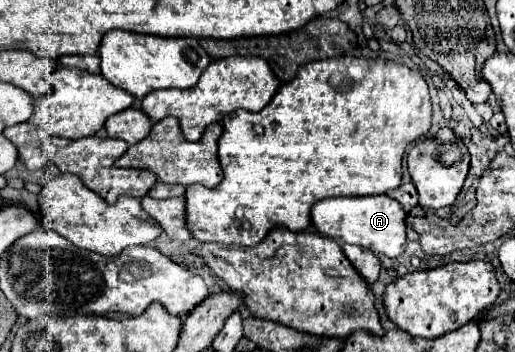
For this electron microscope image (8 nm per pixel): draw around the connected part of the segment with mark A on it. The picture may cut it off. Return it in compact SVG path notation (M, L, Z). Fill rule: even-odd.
M341 196L325 198L311 210L311 224L319 234L339 240L341 244L357 244L375 254L397 258L405 250L405 212L395 198L381 196Z

